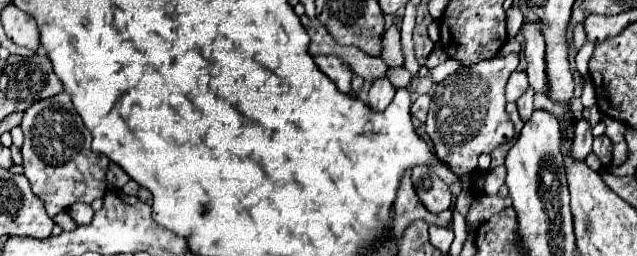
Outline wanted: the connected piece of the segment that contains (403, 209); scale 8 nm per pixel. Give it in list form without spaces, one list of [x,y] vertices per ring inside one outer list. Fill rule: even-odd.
[[[406,171],[402,175],[398,197],[394,201],[394,235],[402,237],[404,229],[416,219],[424,219],[430,225],[450,225],[452,223],[452,213],[450,211],[442,211],[440,215],[432,215],[422,205],[422,201],[418,199],[418,195],[412,189],[410,175],[412,175],[412,171]]]

